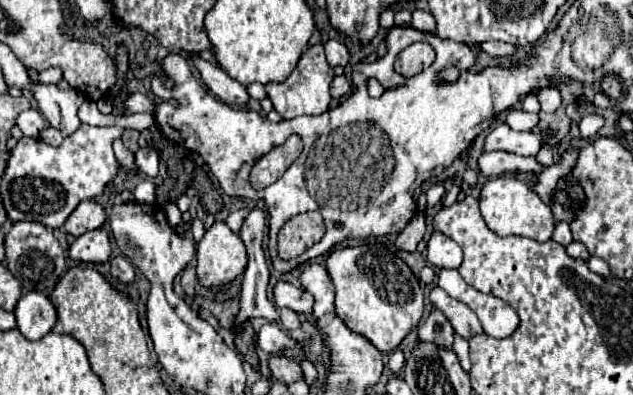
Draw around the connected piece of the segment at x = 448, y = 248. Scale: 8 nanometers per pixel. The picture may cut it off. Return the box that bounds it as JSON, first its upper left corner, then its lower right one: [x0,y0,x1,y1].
[427,232,463,268]

